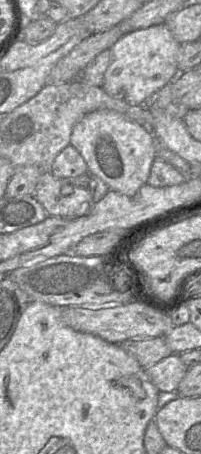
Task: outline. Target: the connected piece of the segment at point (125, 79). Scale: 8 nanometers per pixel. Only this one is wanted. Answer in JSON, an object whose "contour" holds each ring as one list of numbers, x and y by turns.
{"contour":[[163,24,137,29,121,37,109,50,111,62,104,74,102,89,130,105,142,105,153,93,173,81,180,73,178,52,181,44]]}

